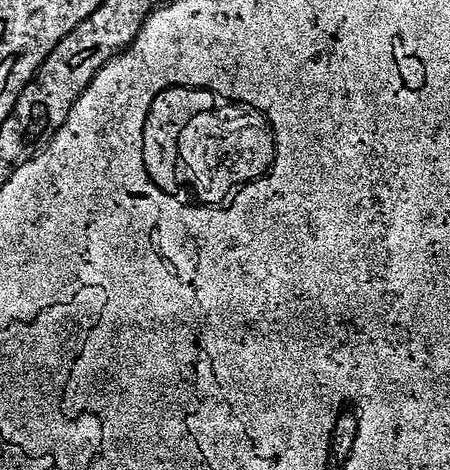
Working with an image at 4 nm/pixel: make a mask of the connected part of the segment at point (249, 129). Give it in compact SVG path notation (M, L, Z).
M224 108L224 112L212 112L212 116L196 116L196 144L200 148L192 148L192 136L188 136L188 148L180 148L180 152L184 152L184 172L196 184L200 200L220 200L224 192L232 192L232 184L256 176L272 160L272 136L268 136L264 120L256 112L240 112L240 108Z

